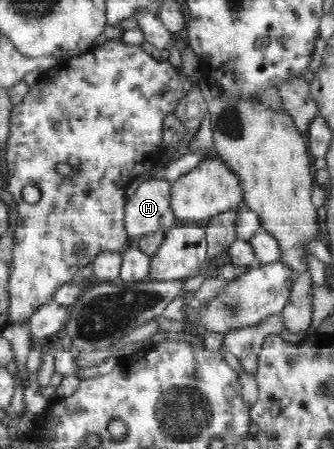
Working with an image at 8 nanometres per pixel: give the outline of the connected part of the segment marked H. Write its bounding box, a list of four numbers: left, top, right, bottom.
[125,175,179,243]

